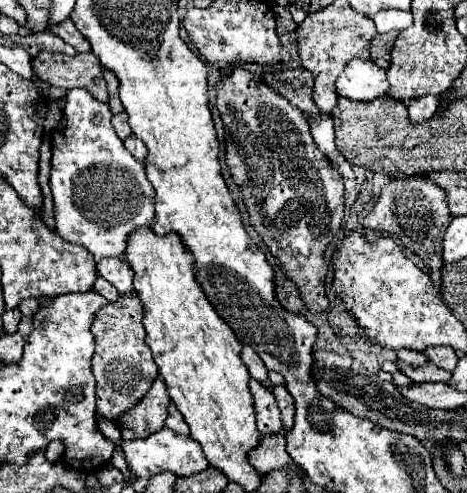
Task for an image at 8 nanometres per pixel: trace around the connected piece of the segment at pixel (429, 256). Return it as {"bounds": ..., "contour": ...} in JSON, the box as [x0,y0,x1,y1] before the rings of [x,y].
{"bounds":[363,176,451,288],"contour":[[[413,176],[413,180],[389,182],[383,188],[375,208],[363,220],[363,226],[381,230],[381,234],[393,236],[403,248],[419,254],[425,260],[425,264],[431,268],[429,276],[439,288],[441,286],[441,280],[439,280],[441,266],[443,266],[441,240],[443,240],[443,234],[445,234],[445,228],[449,226],[449,222],[451,222],[451,216],[449,216],[449,212],[445,212],[445,196],[441,196],[441,188],[431,188],[429,180],[425,180],[421,176]]]}

